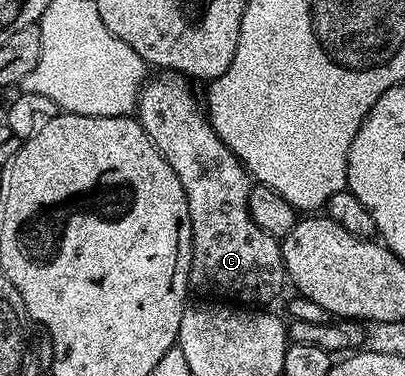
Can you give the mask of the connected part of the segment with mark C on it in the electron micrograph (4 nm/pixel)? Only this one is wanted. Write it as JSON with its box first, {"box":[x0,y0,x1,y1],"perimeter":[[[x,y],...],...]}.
{"box":[136,70,287,306],"perimeter":[[[162,70],[154,75],[147,79],[138,93],[136,119],[156,146],[156,150],[160,150],[168,166],[172,166],[176,178],[180,178],[180,186],[184,186],[194,243],[194,253],[190,259],[190,288],[203,292],[203,297],[233,302],[238,306],[266,306],[281,290],[282,284],[287,283],[286,267],[282,261],[279,237],[260,230],[260,226],[250,220],[248,196],[252,177],[238,161],[236,154],[232,154],[232,150],[228,150],[228,146],[224,146],[224,142],[216,134],[199,93],[197,96],[190,89],[191,81],[181,72]]]}

